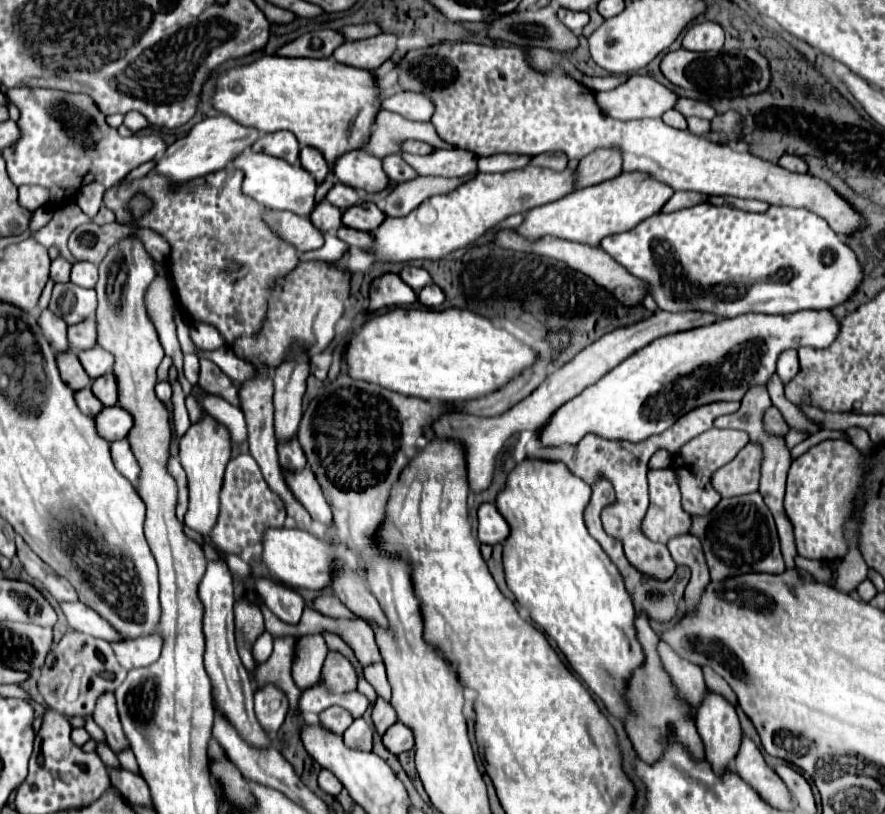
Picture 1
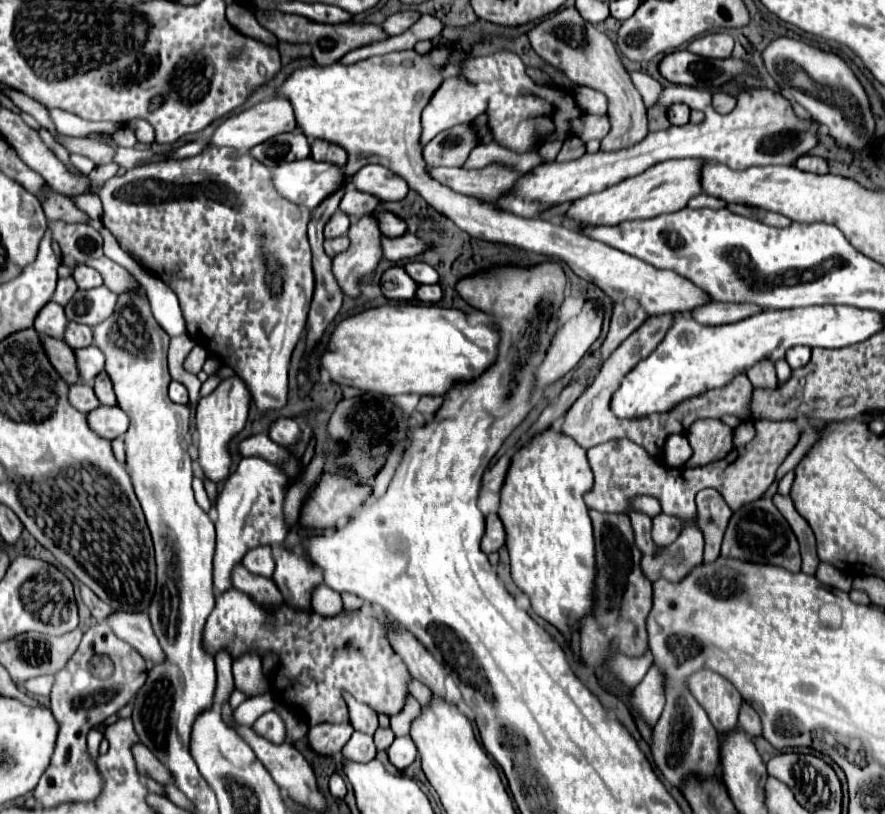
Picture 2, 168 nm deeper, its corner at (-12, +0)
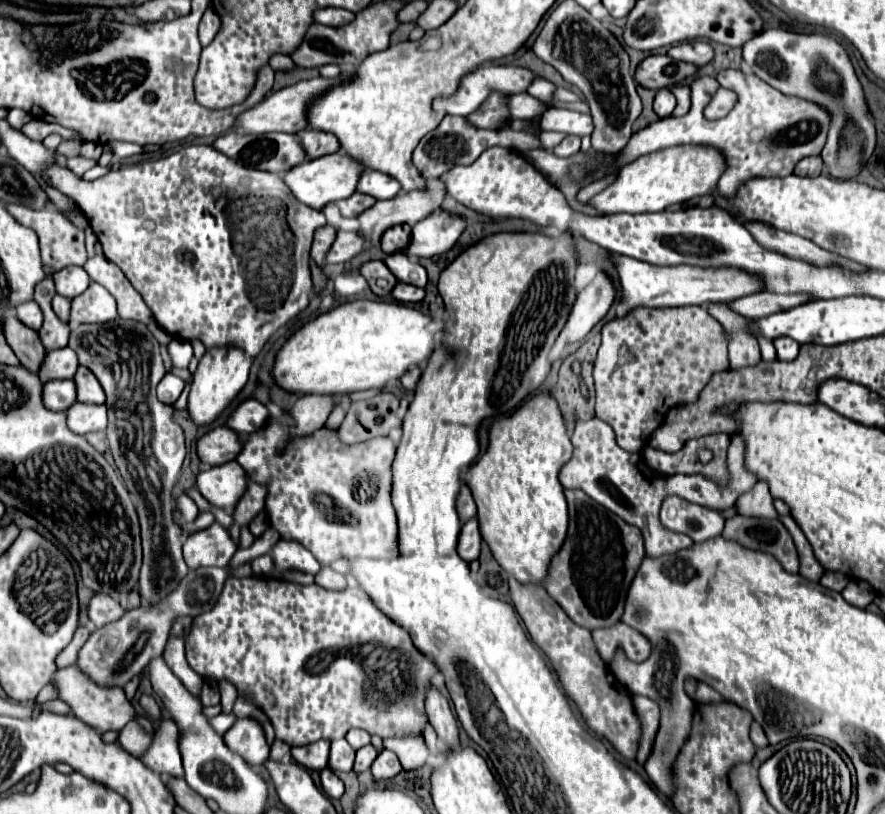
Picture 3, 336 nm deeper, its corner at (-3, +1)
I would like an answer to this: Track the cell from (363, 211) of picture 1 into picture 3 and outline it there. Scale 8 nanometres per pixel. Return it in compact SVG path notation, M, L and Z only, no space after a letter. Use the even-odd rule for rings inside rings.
M396 225L396 227L388 229L388 231L384 231L380 243L382 243L382 251L386 255L404 251L408 247L408 243L410 243L410 225Z

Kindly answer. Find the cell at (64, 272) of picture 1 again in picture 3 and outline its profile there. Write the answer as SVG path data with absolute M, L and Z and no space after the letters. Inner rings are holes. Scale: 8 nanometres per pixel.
M54 295L52 309L54 309L54 313L58 315L60 321L64 321L64 323L70 321L70 301L68 299L62 299L60 295Z

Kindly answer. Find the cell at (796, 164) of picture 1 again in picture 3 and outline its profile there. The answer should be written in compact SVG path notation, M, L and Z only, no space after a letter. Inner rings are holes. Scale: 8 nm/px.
M804 157L798 165L796 165L796 175L804 175L804 177L818 177L822 173L822 159L820 157Z

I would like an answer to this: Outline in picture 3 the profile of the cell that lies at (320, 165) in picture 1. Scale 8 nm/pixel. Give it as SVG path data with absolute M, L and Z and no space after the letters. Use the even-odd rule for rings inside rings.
M304 129L298 133L298 139L302 143L302 147L308 153L308 159L318 159L322 155L334 153L340 149L338 139L332 133L324 133L324 131L316 131L316 129Z

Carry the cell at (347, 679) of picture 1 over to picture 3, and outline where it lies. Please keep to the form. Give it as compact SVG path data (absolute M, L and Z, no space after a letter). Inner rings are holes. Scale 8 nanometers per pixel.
M228 577L214 611L198 615L196 619L192 619L190 633L186 637L186 647L188 647L188 665L200 677L208 677L208 679L214 679L214 681L222 681L222 679L230 681L236 687L238 697L248 699L252 705L256 705L258 709L262 709L268 715L268 719L270 719L270 723L272 723L272 727L276 731L276 739L288 743L290 747L308 745L308 743L314 743L318 739L334 741L334 739L344 737L354 727L364 729L370 735L378 735L382 739L422 735L424 725L428 721L426 709L424 709L426 691L432 689L432 679L438 673L434 661L412 645L410 635L398 623L394 623L390 617L386 617L374 605L370 595L364 593L364 589L346 587L342 591L330 591L330 589L324 589L324 587L316 585L316 583L298 585L298 583L290 583L290 581L284 581L284 579L270 579L270 577L246 577L246 579Z

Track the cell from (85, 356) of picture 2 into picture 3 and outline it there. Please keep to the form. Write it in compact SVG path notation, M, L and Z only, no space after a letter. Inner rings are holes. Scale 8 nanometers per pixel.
M70 347L54 349L44 355L44 361L40 365L38 377L40 381L52 381L52 379L72 379L78 367L76 355L72 355Z

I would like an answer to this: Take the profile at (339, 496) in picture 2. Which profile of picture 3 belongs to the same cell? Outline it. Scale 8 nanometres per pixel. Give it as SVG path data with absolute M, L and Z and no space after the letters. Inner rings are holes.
M288 411L278 417L270 417L268 423L242 441L242 449L236 461L242 465L246 475L260 485L266 485L266 515L270 527L274 527L282 539L302 543L320 563L330 565L338 559L370 557L370 559L392 559L398 551L398 525L396 511L392 505L392 461L396 445L390 437L376 437L366 443L346 445L338 439L336 429L320 427L312 435L292 435L294 421Z

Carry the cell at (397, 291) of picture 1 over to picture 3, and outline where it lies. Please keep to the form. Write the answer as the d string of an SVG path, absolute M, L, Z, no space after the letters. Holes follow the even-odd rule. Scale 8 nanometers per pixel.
M368 261L368 263L364 263L360 267L360 273L368 281L372 293L380 295L380 297L388 295L394 289L394 285L398 283L398 279L390 273L390 269L382 261Z

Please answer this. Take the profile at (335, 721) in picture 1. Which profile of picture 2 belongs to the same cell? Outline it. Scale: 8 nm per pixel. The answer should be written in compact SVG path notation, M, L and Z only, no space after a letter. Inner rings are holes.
M341 722L341 724L317 724L309 730L309 746L319 752L319 754L335 754L341 752L341 748L349 742L353 734L351 722Z

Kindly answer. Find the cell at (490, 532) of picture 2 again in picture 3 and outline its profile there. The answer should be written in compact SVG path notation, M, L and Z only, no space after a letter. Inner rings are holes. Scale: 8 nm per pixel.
M470 519L468 523L462 525L462 531L460 531L460 537L458 537L458 545L456 545L458 555L464 561L468 561L468 563L478 559L480 541L482 541L482 537L480 537L480 531L478 531L478 521Z

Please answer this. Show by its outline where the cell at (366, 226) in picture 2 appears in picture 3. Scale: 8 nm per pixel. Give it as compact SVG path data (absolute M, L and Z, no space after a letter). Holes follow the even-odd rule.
M432 179L426 183L424 189L414 189L414 191L408 191L408 193L400 193L396 195L394 199L388 199L388 201L376 201L374 207L370 207L368 211L364 211L364 215L358 217L360 221L360 233L364 235L364 239L368 241L368 245L374 245L380 241L382 233L394 225L402 225L402 223L408 223L408 225L414 225L418 223L420 219L428 217L430 213L438 211L440 205L444 203L446 199L446 185L442 179Z

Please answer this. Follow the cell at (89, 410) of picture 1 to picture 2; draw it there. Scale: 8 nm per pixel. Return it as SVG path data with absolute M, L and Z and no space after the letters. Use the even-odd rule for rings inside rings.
M75 384L75 386L71 386L69 388L69 400L71 400L71 404L79 412L85 412L85 414L101 406L101 402L97 400L93 388L87 386L87 384Z

